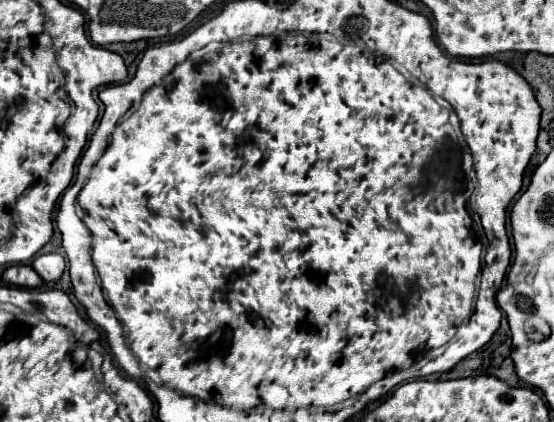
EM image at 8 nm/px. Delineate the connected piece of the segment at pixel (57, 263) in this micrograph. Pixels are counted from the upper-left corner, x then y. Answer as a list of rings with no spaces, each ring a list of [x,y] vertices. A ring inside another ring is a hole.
[[[49,253],[49,255],[39,255],[33,261],[33,269],[39,273],[39,277],[45,283],[53,283],[59,281],[65,269],[65,259],[59,253]]]

